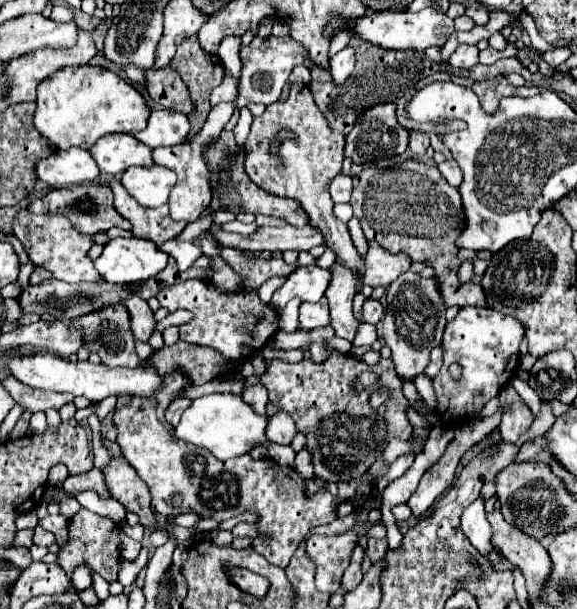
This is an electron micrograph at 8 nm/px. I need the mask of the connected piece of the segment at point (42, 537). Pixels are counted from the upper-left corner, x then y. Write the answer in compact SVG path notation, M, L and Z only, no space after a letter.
M36 526L34 528L34 544L38 544L38 546L50 546L50 544L54 544L56 542L56 538L54 538L54 534L52 532L48 532L48 530L44 530L42 526Z

